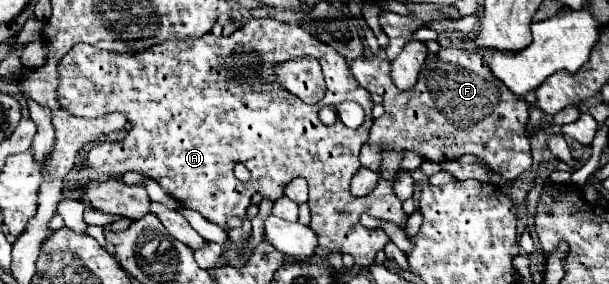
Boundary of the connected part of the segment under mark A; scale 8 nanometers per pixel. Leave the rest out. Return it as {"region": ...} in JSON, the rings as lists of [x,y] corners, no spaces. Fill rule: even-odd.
{"region":[[[268,18],[268,20],[248,20],[248,22],[242,24],[232,36],[204,34],[202,38],[192,40],[192,52],[196,52],[196,56],[200,56],[200,60],[204,60],[204,76],[202,76],[202,72],[194,72],[194,68],[188,64],[188,60],[186,60],[186,48],[184,48],[184,44],[182,44],[180,40],[166,40],[166,42],[154,44],[154,46],[150,46],[150,48],[146,48],[146,50],[140,50],[140,52],[134,52],[134,54],[116,54],[116,52],[108,52],[108,50],[98,50],[98,48],[94,48],[94,46],[90,46],[90,44],[76,44],[76,46],[62,58],[62,62],[58,64],[58,72],[60,72],[58,96],[60,96],[60,102],[62,102],[62,108],[64,108],[64,110],[68,110],[68,112],[75,116],[88,119],[102,118],[107,114],[120,110],[120,112],[124,112],[124,114],[128,116],[128,120],[134,124],[134,128],[128,132],[126,140],[122,140],[122,142],[102,142],[102,144],[98,144],[96,148],[92,148],[92,150],[88,152],[88,164],[90,164],[90,168],[96,170],[98,174],[124,174],[124,172],[128,172],[128,170],[140,172],[140,174],[144,174],[146,178],[156,180],[156,182],[162,186],[162,190],[168,192],[172,198],[176,198],[184,208],[190,208],[190,210],[200,212],[206,220],[218,224],[218,226],[224,228],[224,230],[226,230],[228,218],[232,218],[232,216],[240,216],[240,218],[244,218],[244,222],[248,222],[244,210],[250,206],[250,198],[252,198],[254,192],[260,192],[264,198],[278,200],[278,198],[284,194],[284,188],[286,188],[296,176],[300,176],[300,178],[304,178],[304,180],[308,182],[308,186],[310,186],[310,198],[308,198],[308,206],[310,206],[310,210],[312,210],[310,228],[312,228],[314,234],[318,236],[318,254],[320,254],[320,256],[328,256],[332,250],[340,250],[342,254],[354,256],[356,266],[368,268],[368,266],[374,262],[374,256],[376,256],[380,250],[384,250],[384,246],[390,242],[390,238],[386,236],[384,230],[378,230],[378,228],[376,228],[376,230],[368,230],[368,228],[364,228],[364,226],[360,224],[360,216],[362,216],[362,214],[370,214],[372,218],[396,222],[398,226],[406,228],[406,214],[404,214],[404,210],[402,210],[400,200],[396,198],[396,194],[394,194],[394,190],[392,190],[392,178],[394,178],[394,174],[398,172],[402,158],[400,158],[400,154],[396,154],[396,152],[384,152],[386,170],[384,170],[384,178],[382,178],[382,182],[376,186],[376,190],[374,190],[372,194],[364,196],[364,198],[356,198],[356,196],[350,194],[350,180],[352,180],[352,176],[354,176],[354,174],[358,172],[358,168],[360,168],[360,160],[358,160],[360,148],[362,148],[362,144],[368,140],[368,132],[370,132],[370,126],[372,126],[372,106],[374,106],[374,102],[372,102],[370,92],[364,90],[364,88],[358,84],[358,80],[352,76],[346,58],[344,58],[342,54],[338,54],[332,46],[326,46],[326,44],[322,44],[320,40],[316,40],[314,36],[310,36],[304,28],[298,28],[296,24],[282,24],[282,22],[270,20],[270,18]],[[232,56],[244,56],[244,68],[228,68],[228,60],[232,60]],[[296,56],[314,56],[314,58],[318,58],[318,62],[320,62],[320,66],[322,66],[322,70],[324,70],[324,74],[326,74],[326,86],[328,86],[326,96],[324,96],[318,104],[314,104],[314,106],[304,104],[300,98],[292,96],[290,92],[286,92],[284,88],[280,88],[280,86],[276,84],[274,66],[276,66],[278,62],[286,62],[286,60],[296,58]],[[344,100],[354,100],[354,102],[358,102],[358,104],[364,108],[364,112],[366,112],[364,124],[362,124],[360,128],[352,130],[352,128],[346,128],[346,126],[342,124],[342,120],[338,118],[332,126],[324,126],[324,124],[320,122],[320,118],[318,118],[318,112],[320,112],[324,106],[336,108],[338,102],[344,102]],[[236,162],[242,162],[242,164],[250,170],[250,174],[252,174],[252,180],[250,180],[250,182],[244,184],[244,182],[240,182],[240,180],[234,178],[234,166],[230,166],[230,164],[236,164]]]}

